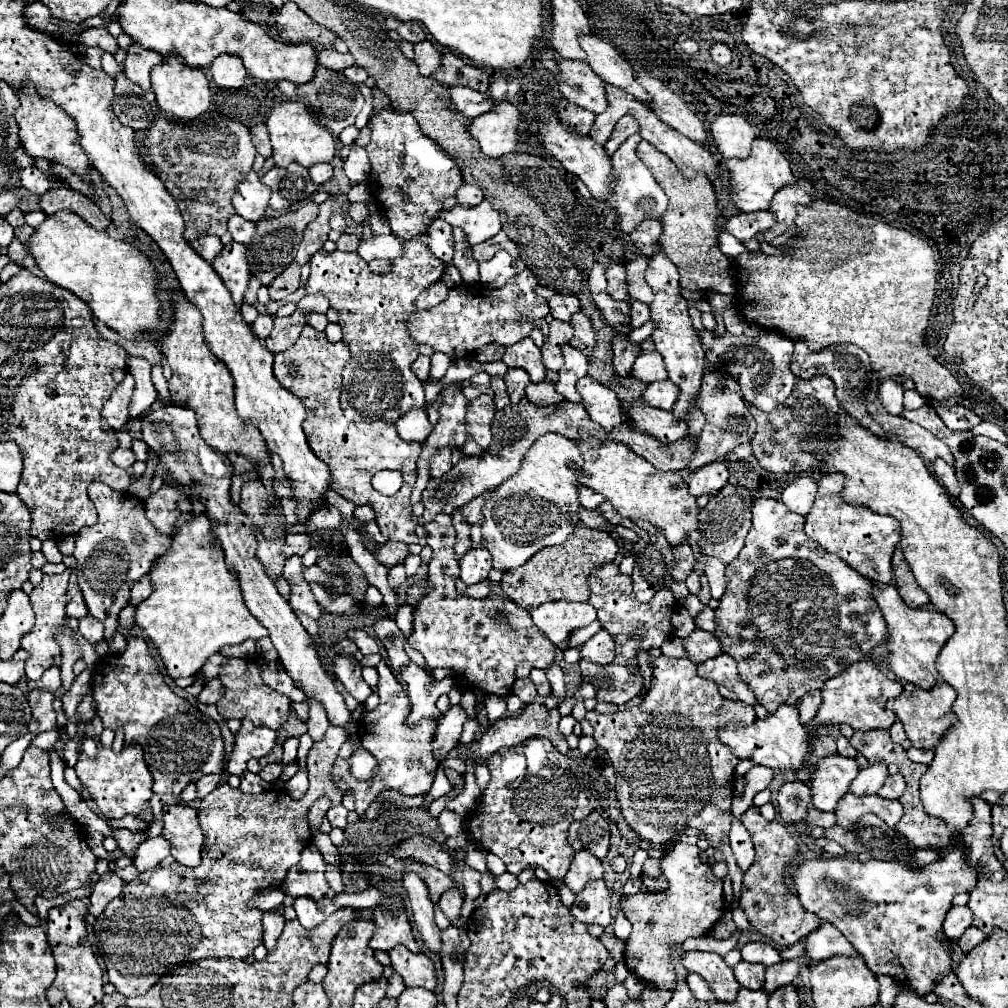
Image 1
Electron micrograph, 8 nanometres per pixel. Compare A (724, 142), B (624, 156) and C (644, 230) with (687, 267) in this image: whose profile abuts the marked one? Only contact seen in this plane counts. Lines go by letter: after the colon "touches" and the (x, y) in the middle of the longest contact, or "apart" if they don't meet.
A: apart
B: touches (653, 176)
C: touches (661, 235)

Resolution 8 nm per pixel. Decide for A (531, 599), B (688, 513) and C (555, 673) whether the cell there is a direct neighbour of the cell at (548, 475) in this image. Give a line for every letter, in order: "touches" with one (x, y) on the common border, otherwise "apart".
A: touches (534, 554)
B: touches (582, 464)
C: apart

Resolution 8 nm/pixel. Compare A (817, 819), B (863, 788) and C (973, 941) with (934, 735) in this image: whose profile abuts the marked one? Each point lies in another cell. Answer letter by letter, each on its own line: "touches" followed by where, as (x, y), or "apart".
A: apart
B: apart
C: apart

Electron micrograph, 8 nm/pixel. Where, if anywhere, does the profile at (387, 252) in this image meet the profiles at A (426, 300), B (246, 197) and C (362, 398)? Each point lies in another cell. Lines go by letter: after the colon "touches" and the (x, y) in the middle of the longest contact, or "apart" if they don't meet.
A: apart
B: apart
C: touches (402, 252)

